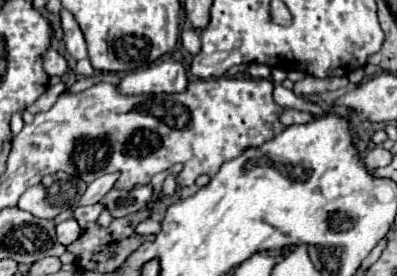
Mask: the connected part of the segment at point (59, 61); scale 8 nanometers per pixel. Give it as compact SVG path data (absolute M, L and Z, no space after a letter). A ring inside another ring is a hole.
M49 47L43 55L43 69L47 75L65 75L69 65L67 65L67 59L63 55L59 55L53 47Z

